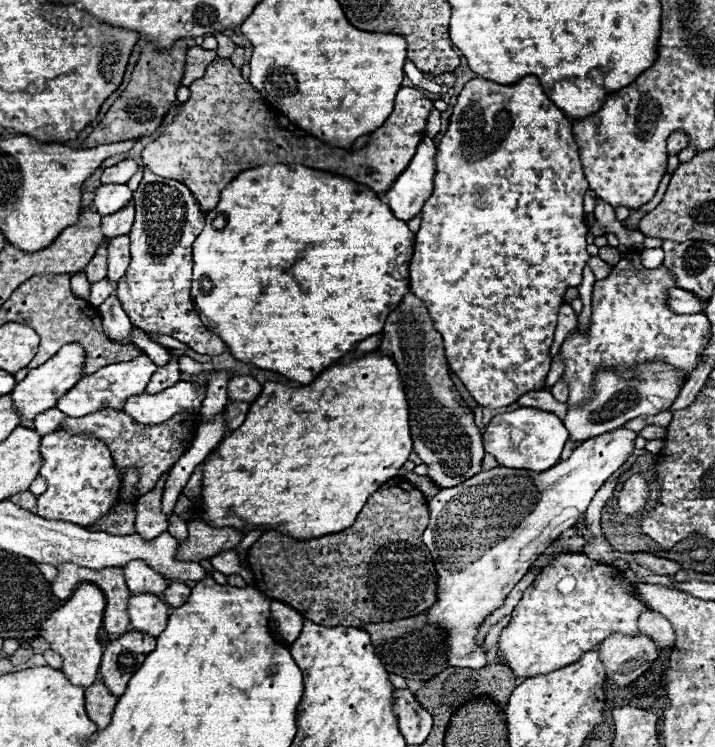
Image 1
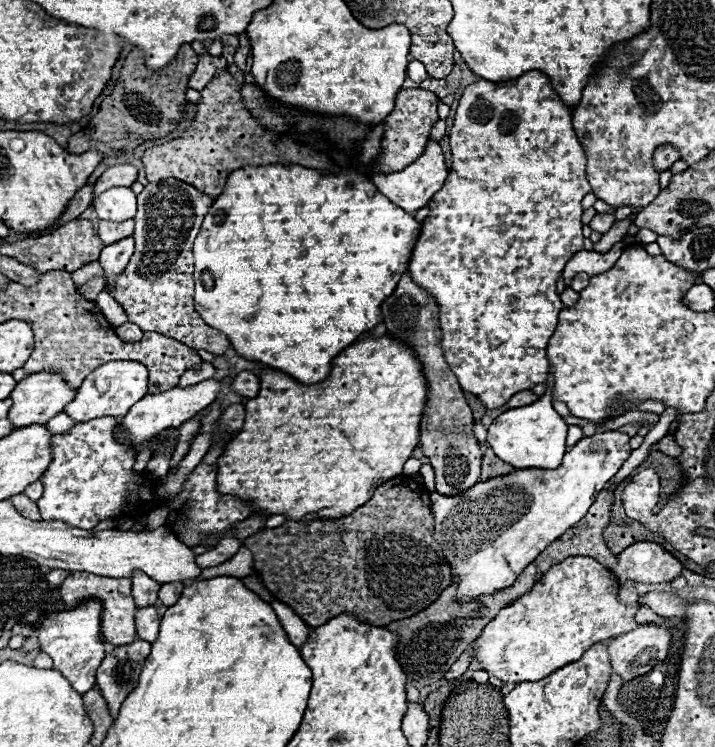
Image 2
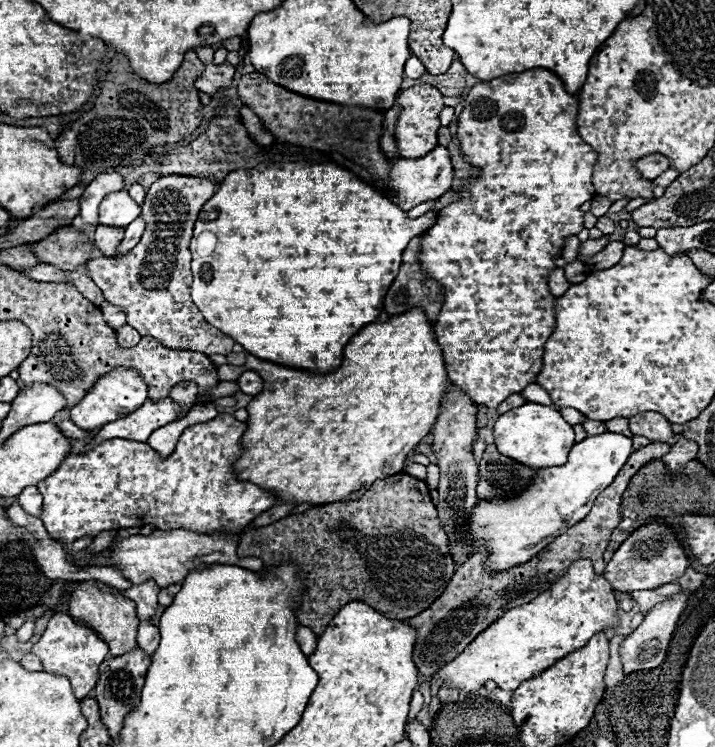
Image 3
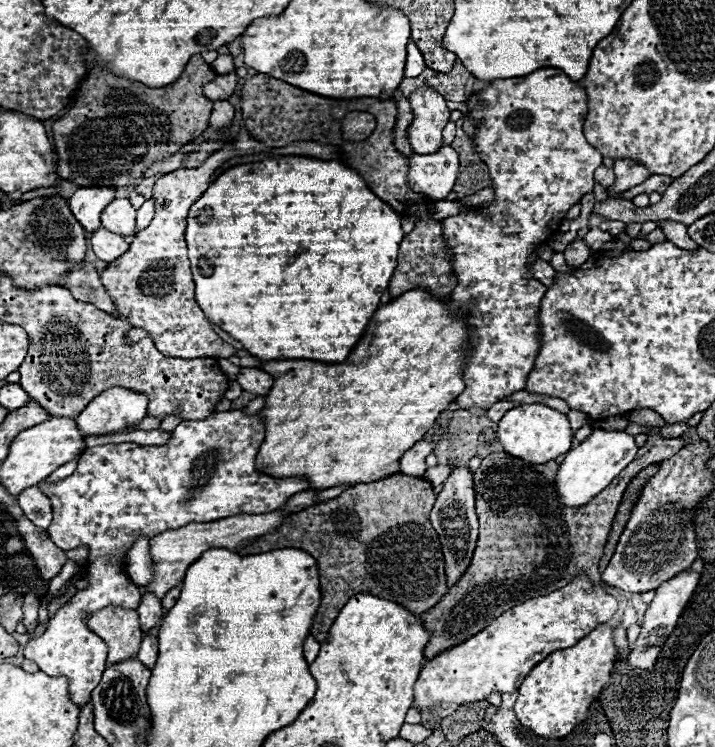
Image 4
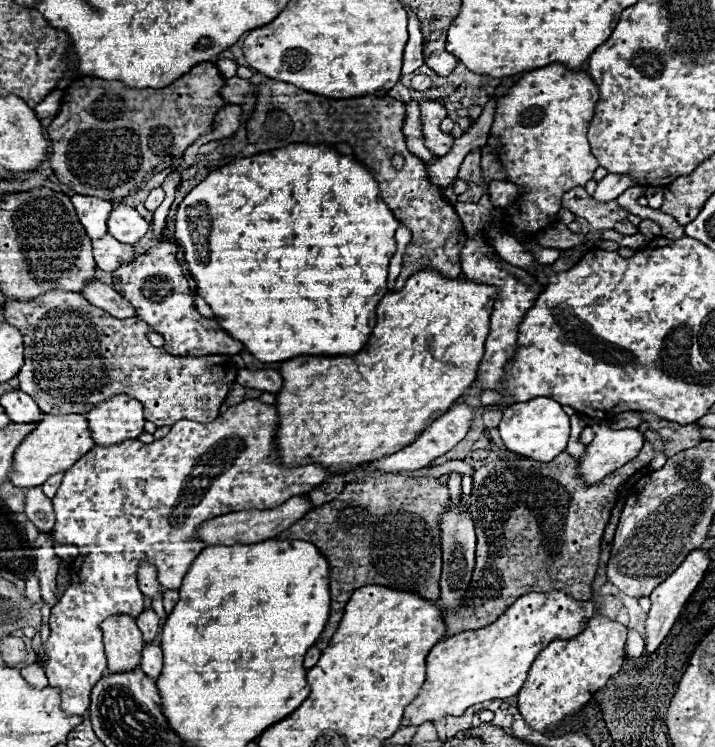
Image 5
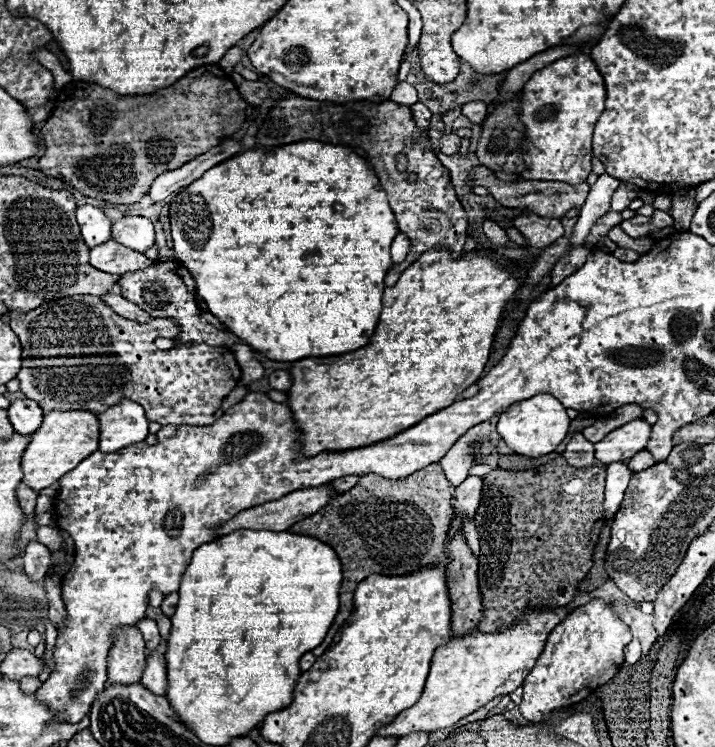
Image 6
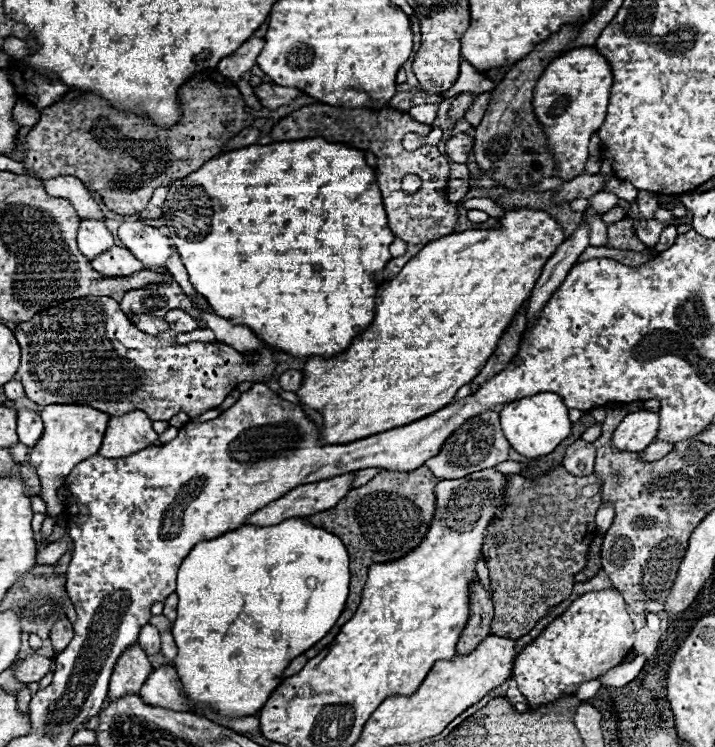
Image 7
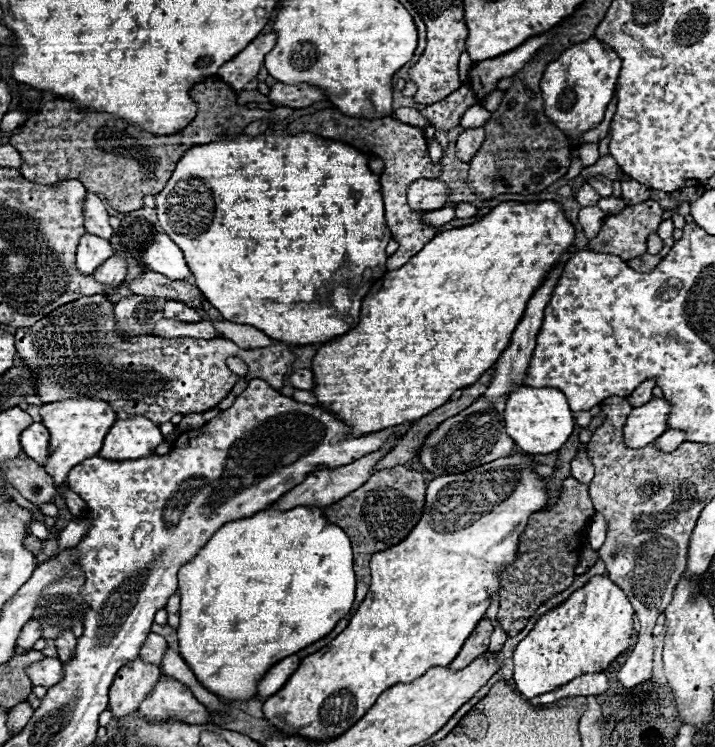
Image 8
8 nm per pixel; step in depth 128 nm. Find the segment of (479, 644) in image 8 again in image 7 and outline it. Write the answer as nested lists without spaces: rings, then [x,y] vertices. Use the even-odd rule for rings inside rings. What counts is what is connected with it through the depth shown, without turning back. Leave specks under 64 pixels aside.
[[[474,580],[474,584],[470,584],[470,624],[466,624],[462,636],[458,638],[458,654],[470,654],[482,642],[482,638],[490,634],[492,616],[494,608],[490,594],[484,590],[480,580]]]

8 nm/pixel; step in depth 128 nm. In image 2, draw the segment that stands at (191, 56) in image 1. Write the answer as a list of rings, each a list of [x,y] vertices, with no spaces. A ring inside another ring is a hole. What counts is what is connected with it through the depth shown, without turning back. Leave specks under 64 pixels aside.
[[[210,54],[200,56],[198,64],[196,64],[196,70],[190,76],[190,80],[188,80],[188,88],[202,90],[212,80],[212,76],[214,76],[214,72],[218,68],[226,68],[226,60],[224,58],[212,58]]]

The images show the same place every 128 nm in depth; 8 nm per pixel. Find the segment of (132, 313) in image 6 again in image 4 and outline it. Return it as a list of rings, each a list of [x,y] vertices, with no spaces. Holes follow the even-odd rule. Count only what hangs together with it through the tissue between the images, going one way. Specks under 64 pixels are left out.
[[[82,262],[78,268],[74,268],[70,272],[70,276],[66,276],[62,280],[62,286],[68,288],[76,300],[90,302],[90,304],[94,304],[96,308],[100,308],[100,310],[104,310],[108,314],[110,312],[118,314],[116,308],[114,308],[114,302],[106,294],[104,286],[102,286],[102,282],[98,278],[98,272],[96,272],[96,268],[92,264]]]

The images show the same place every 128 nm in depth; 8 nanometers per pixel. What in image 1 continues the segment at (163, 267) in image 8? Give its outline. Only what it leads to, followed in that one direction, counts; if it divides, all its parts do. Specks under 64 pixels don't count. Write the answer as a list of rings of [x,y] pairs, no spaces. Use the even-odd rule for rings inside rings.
[[[102,184],[96,190],[94,206],[102,216],[122,210],[132,200],[132,190],[126,184]]]

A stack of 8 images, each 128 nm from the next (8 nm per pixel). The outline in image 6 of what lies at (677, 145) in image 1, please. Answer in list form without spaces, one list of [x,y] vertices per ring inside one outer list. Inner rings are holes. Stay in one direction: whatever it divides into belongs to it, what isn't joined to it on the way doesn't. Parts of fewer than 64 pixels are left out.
[[[602,174],[598,178],[598,182],[590,188],[590,194],[580,210],[580,218],[578,218],[578,224],[574,226],[574,234],[570,238],[570,248],[576,248],[576,246],[582,246],[590,228],[594,226],[594,222],[606,214],[610,210],[610,196],[618,190],[622,182],[618,178],[612,178],[608,174]]]

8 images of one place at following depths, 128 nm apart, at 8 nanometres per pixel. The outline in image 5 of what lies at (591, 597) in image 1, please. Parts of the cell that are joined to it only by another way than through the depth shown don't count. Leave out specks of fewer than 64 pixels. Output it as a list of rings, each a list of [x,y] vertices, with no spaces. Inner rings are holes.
[[[550,590],[550,592],[530,592],[518,598],[506,614],[502,614],[494,624],[480,628],[480,630],[468,630],[458,636],[446,638],[438,642],[428,658],[426,658],[426,680],[418,692],[418,696],[412,700],[412,704],[404,710],[404,718],[412,722],[412,726],[420,726],[422,722],[434,722],[444,716],[460,716],[464,710],[468,710],[474,704],[486,702],[486,700],[496,700],[496,698],[510,698],[516,696],[526,680],[526,674],[536,660],[538,652],[546,648],[546,644],[554,640],[570,640],[578,632],[584,632],[586,620],[590,616],[596,616],[600,612],[598,602],[588,600],[574,600],[562,590]]]

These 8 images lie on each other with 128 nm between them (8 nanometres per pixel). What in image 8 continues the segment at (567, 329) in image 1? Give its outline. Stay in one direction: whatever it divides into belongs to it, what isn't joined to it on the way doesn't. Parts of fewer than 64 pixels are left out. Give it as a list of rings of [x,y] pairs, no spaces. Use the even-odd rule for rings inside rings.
[[[520,388],[508,396],[504,410],[508,436],[526,454],[550,454],[562,448],[574,430],[574,418],[566,396],[556,388]]]

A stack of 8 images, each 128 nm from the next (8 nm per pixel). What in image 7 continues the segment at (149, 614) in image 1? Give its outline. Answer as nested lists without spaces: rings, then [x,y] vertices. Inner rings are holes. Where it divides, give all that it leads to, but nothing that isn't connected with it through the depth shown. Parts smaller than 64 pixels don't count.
[[[162,664],[154,668],[146,680],[146,684],[140,690],[142,700],[152,706],[170,708],[170,710],[190,710],[190,704],[180,694],[180,680],[176,674],[176,668],[170,664]]]

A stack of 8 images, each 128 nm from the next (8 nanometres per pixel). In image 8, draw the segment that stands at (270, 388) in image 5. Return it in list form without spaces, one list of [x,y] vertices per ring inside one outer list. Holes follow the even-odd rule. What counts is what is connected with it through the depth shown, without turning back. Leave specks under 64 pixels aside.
[[[300,368],[290,374],[290,384],[298,390],[312,390],[312,370]]]

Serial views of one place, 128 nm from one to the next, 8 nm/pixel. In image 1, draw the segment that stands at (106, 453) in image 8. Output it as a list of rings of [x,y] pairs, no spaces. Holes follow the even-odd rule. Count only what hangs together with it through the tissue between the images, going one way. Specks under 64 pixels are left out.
[[[140,354],[138,358],[130,360],[130,362],[118,362],[118,364],[110,364],[100,368],[94,374],[82,376],[78,380],[78,384],[74,384],[74,388],[70,388],[70,392],[66,392],[66,396],[62,396],[62,400],[58,400],[58,410],[62,410],[66,416],[72,418],[80,418],[80,416],[88,416],[92,412],[98,412],[102,408],[116,408],[122,410],[122,404],[128,396],[132,394],[142,394],[150,376],[156,372],[156,364],[146,356]]]

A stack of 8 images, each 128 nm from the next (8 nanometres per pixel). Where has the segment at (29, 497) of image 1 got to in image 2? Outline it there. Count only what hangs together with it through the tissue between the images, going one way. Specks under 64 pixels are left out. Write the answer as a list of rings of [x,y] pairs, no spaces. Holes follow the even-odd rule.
[[[24,494],[12,496],[10,502],[14,504],[14,508],[16,508],[22,516],[26,516],[26,518],[30,518],[30,520],[42,520],[42,518],[40,518],[40,512],[38,512],[38,508],[36,508],[36,502],[26,500]]]

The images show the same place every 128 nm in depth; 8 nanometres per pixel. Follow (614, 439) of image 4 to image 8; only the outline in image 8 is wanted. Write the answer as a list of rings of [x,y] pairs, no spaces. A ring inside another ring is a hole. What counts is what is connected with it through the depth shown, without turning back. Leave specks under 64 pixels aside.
[[[654,398],[648,404],[634,408],[626,420],[622,438],[628,448],[644,448],[666,432],[670,404],[664,398]]]

